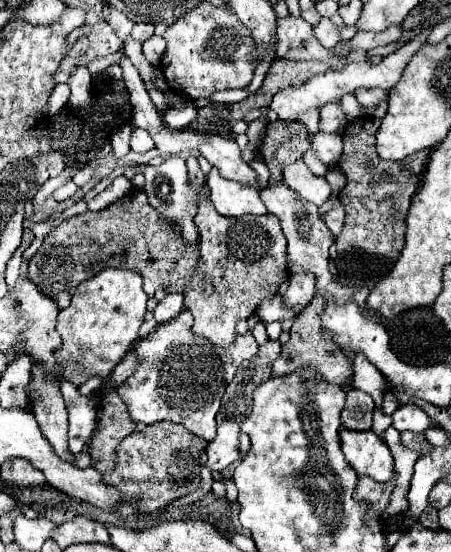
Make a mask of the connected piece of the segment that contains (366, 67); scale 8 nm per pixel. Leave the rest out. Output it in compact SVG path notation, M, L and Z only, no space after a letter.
M429 26L429 30L423 30L421 34L417 34L411 42L401 46L397 52L385 56L379 64L371 64L369 61L360 63L348 62L342 70L330 70L325 74L317 74L317 76L309 78L307 82L303 82L301 86L285 88L285 90L275 94L275 98L271 102L271 108L277 112L281 122L291 124L291 122L299 122L301 116L307 114L309 110L321 110L329 102L339 102L345 94L353 94L355 88L357 90L359 88L383 88L383 90L391 90L399 82L399 78L401 78L409 58L427 42L427 36L431 34L431 30L433 30L433 26Z

